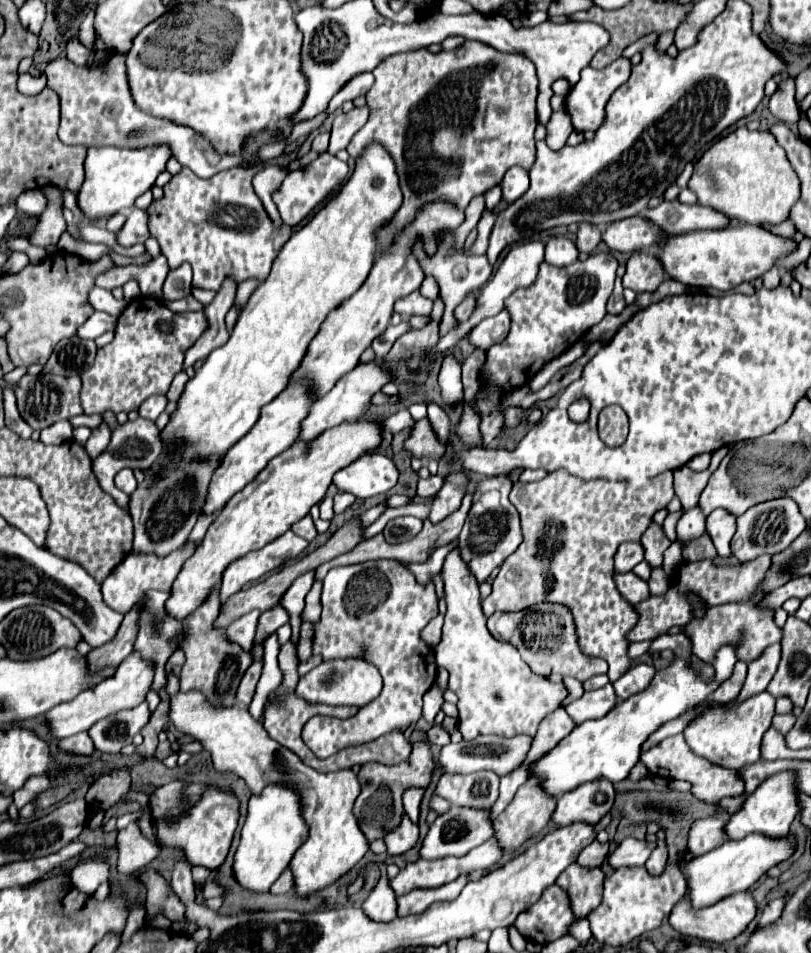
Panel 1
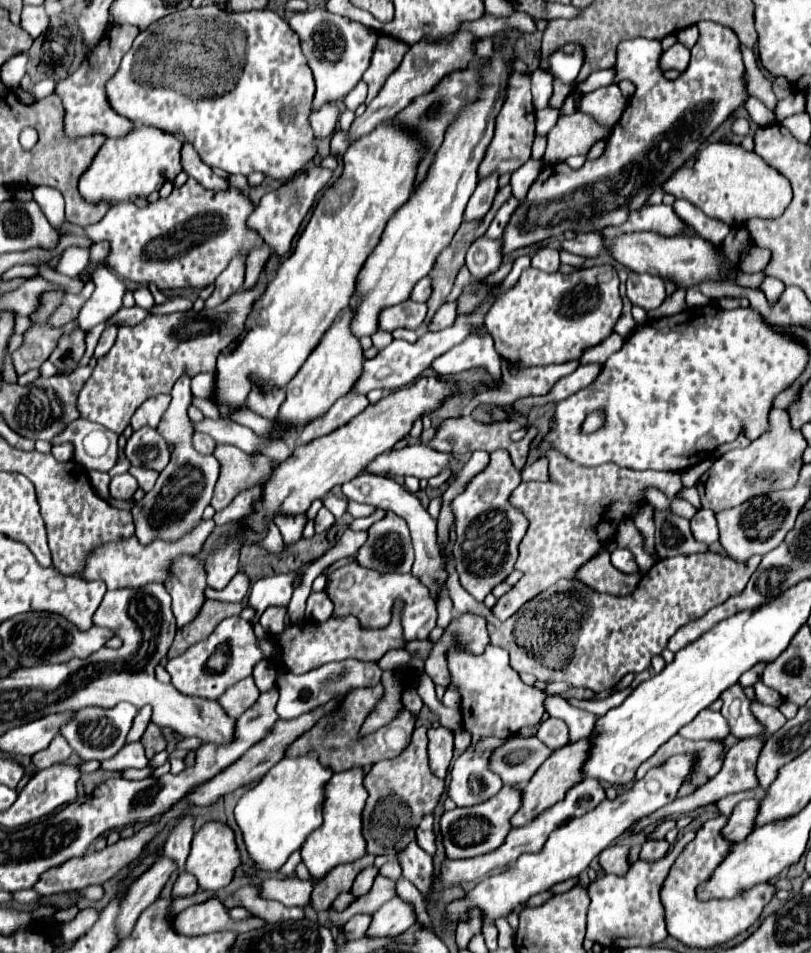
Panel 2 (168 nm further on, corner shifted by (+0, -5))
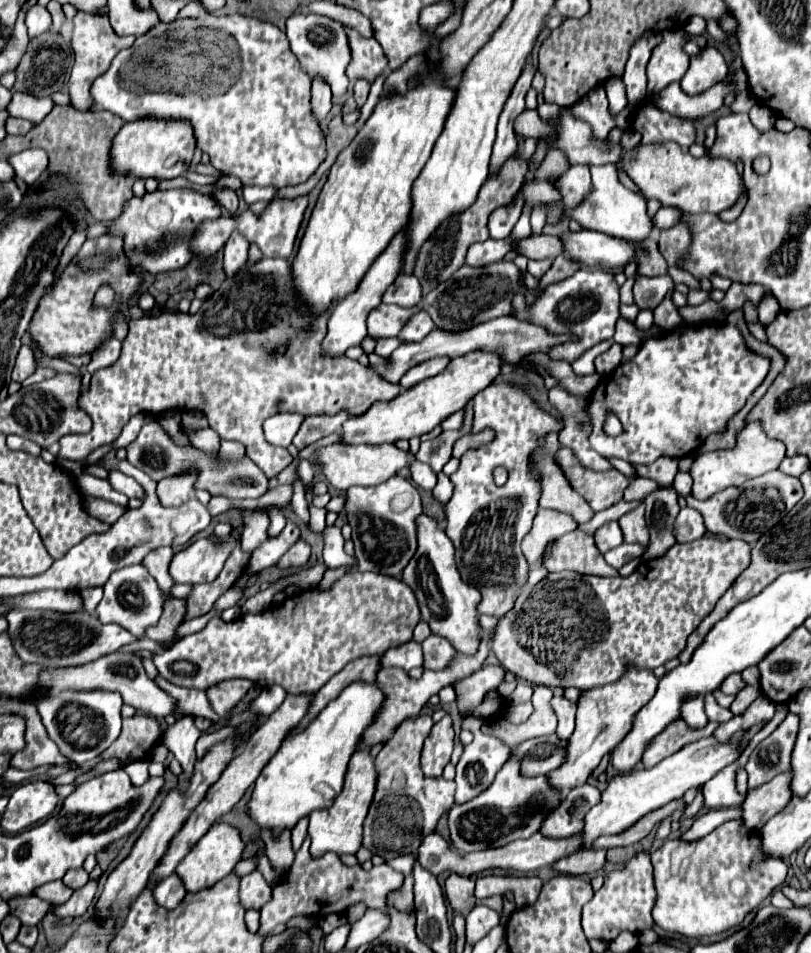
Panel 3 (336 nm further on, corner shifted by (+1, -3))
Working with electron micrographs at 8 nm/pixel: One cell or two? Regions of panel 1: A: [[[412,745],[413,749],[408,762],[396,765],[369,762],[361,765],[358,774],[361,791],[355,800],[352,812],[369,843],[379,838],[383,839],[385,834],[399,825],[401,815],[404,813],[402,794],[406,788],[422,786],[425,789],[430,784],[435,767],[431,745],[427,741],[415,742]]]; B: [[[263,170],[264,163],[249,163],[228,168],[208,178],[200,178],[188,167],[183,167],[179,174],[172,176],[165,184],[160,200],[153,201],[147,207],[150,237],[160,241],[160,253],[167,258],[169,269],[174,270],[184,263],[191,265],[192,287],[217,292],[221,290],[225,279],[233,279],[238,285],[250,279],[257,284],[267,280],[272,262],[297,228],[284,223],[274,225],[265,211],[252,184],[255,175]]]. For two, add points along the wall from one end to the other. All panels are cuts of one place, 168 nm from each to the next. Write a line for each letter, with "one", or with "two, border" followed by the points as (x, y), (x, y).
A: one
B: one

